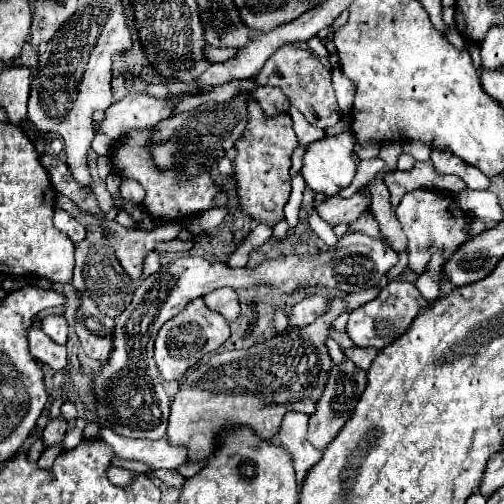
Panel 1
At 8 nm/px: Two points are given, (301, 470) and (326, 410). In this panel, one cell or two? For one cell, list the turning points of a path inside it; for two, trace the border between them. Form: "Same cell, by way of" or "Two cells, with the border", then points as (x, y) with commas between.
Two cells, with the border (309, 416), (307, 439), (315, 449), (318, 449), (319, 451), (323, 452)

